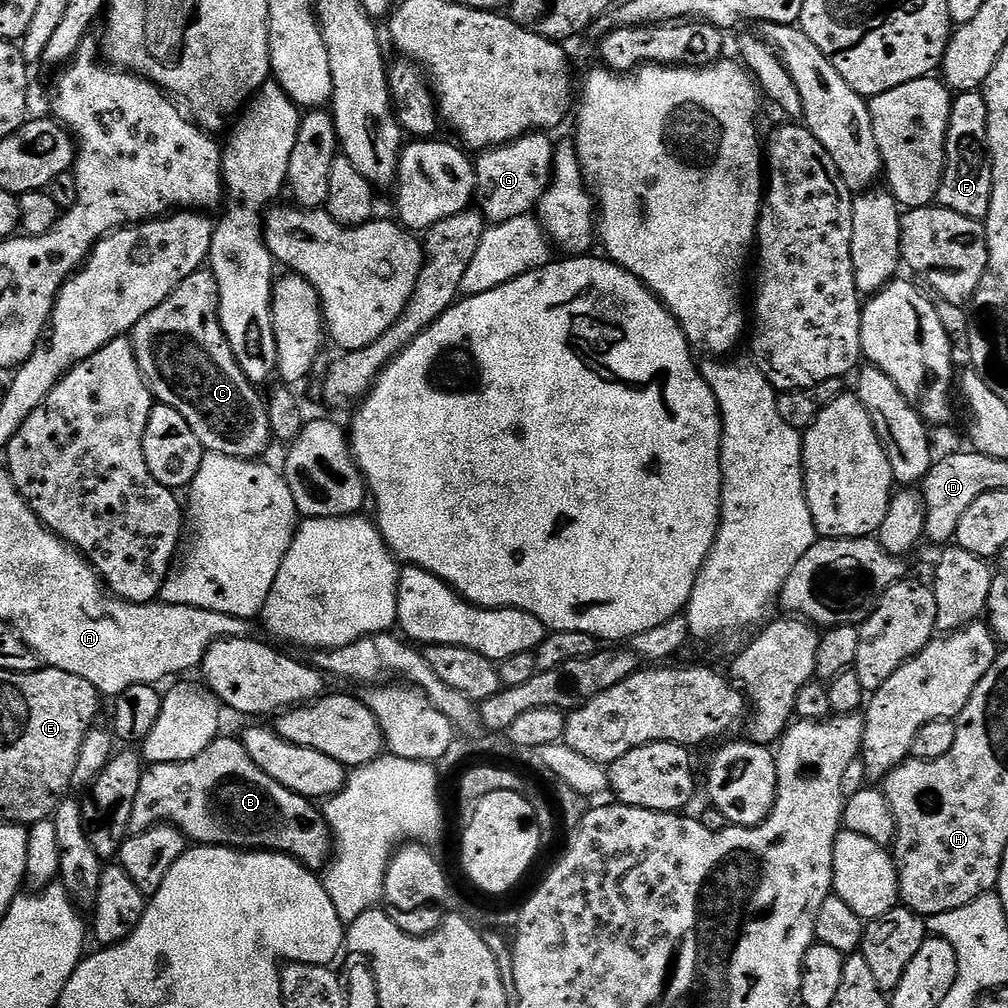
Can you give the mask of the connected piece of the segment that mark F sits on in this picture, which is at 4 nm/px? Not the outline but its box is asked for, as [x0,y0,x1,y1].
[935,91,992,221]

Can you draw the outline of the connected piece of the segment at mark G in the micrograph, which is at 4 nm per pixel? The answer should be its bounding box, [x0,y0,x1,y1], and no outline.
[475,132,554,225]

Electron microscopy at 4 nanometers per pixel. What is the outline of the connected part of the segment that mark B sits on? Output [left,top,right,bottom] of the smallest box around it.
[128,734,334,870]

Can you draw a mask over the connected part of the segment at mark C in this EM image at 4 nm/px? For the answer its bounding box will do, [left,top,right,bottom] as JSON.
[130,270,273,460]

